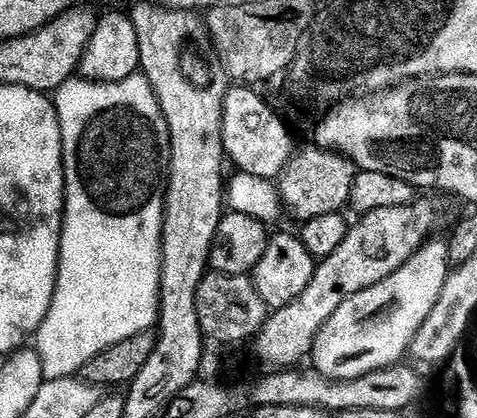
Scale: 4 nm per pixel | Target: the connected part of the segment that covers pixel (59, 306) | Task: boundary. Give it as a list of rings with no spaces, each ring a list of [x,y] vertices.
[[[137,72],[117,82],[69,80],[54,92],[56,115],[64,145],[64,231],[60,233],[60,268],[56,271],[56,291],[48,314],[128,314],[128,330],[135,334],[153,329],[158,322],[160,285],[156,282],[156,230],[163,232],[164,202],[171,164],[171,136],[159,98],[143,73]]]

